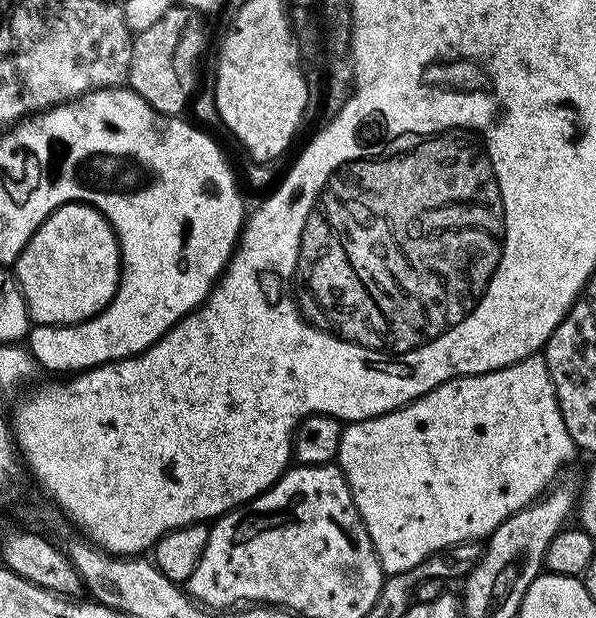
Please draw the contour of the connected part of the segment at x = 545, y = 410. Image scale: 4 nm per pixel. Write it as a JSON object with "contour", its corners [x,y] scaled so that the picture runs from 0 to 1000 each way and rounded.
{"contour":[[[903,573],[886,576],[883,583],[852,589],[847,595],[829,602],[812,602],[795,608],[763,608],[758,615],[738,621],[730,631],[723,631],[715,641],[705,641],[701,647],[691,647],[688,654],[678,654],[674,660],[666,660],[659,667],[621,680],[594,680],[581,684],[572,696],[572,714],[562,749],[579,769],[579,778],[586,782],[592,811],[639,911],[639,924],[661,932],[671,926],[686,926],[696,916],[708,913],[718,900],[738,896],[752,890],[758,880],[768,880],[779,874],[805,875],[809,871],[820,869],[851,838],[876,828],[936,775],[935,762],[960,741],[961,731],[965,733],[965,720],[958,702],[951,702],[951,689],[938,663],[921,594],[913,574]]]}

